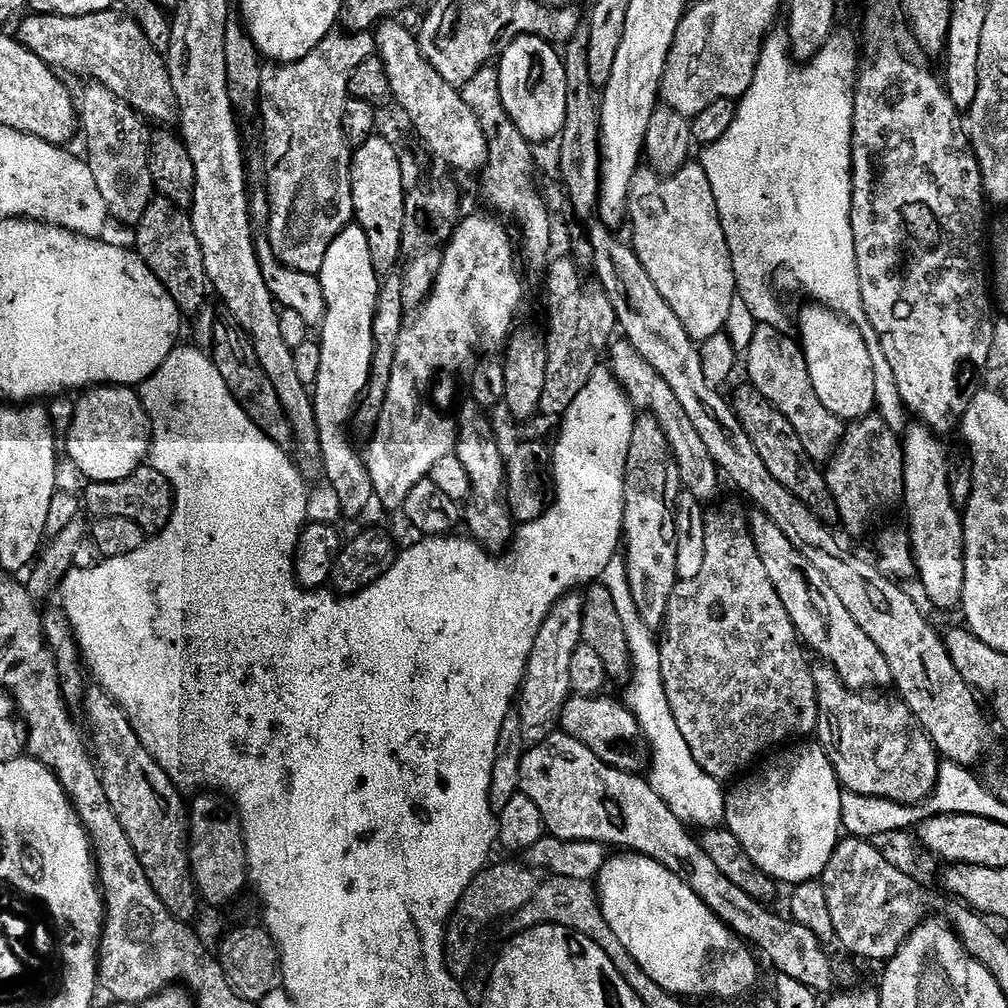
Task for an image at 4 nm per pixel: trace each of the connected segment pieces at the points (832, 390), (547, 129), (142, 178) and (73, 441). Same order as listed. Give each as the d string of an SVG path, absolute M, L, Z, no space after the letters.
M809 303L809 308L800 312L800 336L799 343L804 349L806 366L810 370L810 382L814 382L814 394L822 398L822 406L830 410L839 420L855 422L863 416L873 415L876 408L875 386L874 386L874 362L870 358L870 350L862 338L860 329L856 325L845 320L839 312L833 312L825 308L823 304Z
M522 35L500 54L497 63L502 102L518 130L531 144L557 139L565 128L568 87L557 47L534 35Z
M92 82L87 87L88 104L78 104L80 112L88 108L88 127L82 130L82 136L88 139L87 164L94 172L109 213L124 224L139 225L156 192L152 178L153 133L148 132L144 117L106 86Z
M97 386L87 389L80 398L76 404L76 413L72 416L72 425L68 428L68 456L73 466L85 476L85 481L93 484L118 482L134 474L134 470L141 468L149 459L154 439L152 418L139 391L132 386Z

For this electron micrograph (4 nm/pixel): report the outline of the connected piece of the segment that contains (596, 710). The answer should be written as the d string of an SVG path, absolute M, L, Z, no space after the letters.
M604 694L569 696L560 719L563 735L573 736L575 740L582 742L582 746L586 746L612 768L623 772L643 773L650 764L647 736L639 725L638 718L624 702L619 699L607 700L606 697Z

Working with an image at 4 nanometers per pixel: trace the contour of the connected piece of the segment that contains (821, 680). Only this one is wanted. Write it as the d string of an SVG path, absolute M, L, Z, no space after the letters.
M820 662L813 667L812 677L816 687L816 701L820 707L820 721L816 723L818 743L830 758L836 776L847 791L896 803L919 805L932 794L939 780L942 763L936 746L918 722L916 715L903 700L884 696L888 694L865 694L854 692L842 682L839 674L829 664Z

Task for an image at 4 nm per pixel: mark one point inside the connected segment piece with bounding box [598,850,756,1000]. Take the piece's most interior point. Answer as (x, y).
(678, 940)

